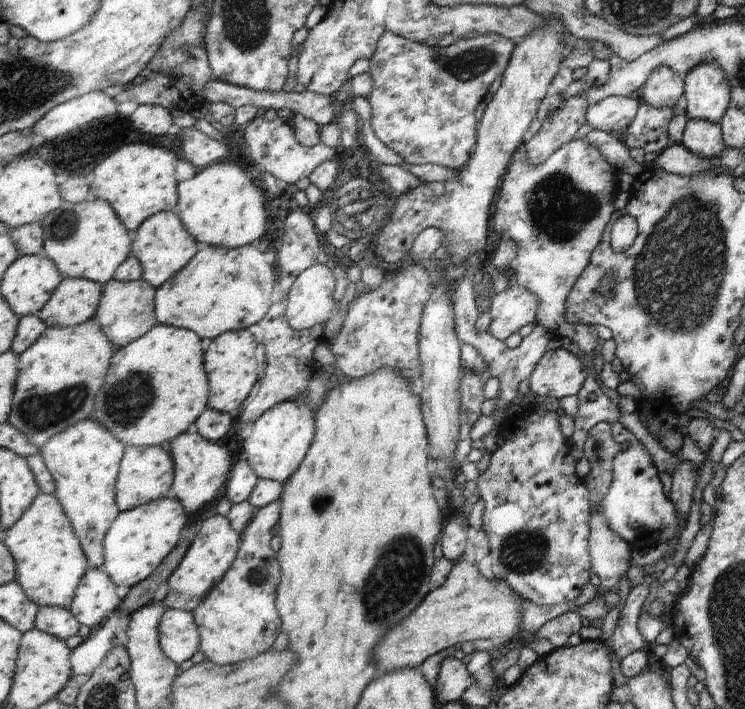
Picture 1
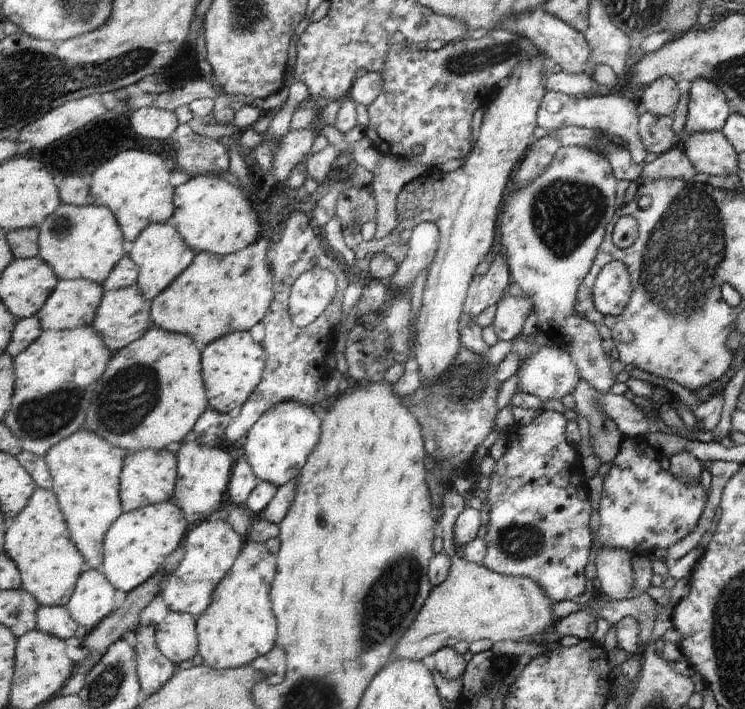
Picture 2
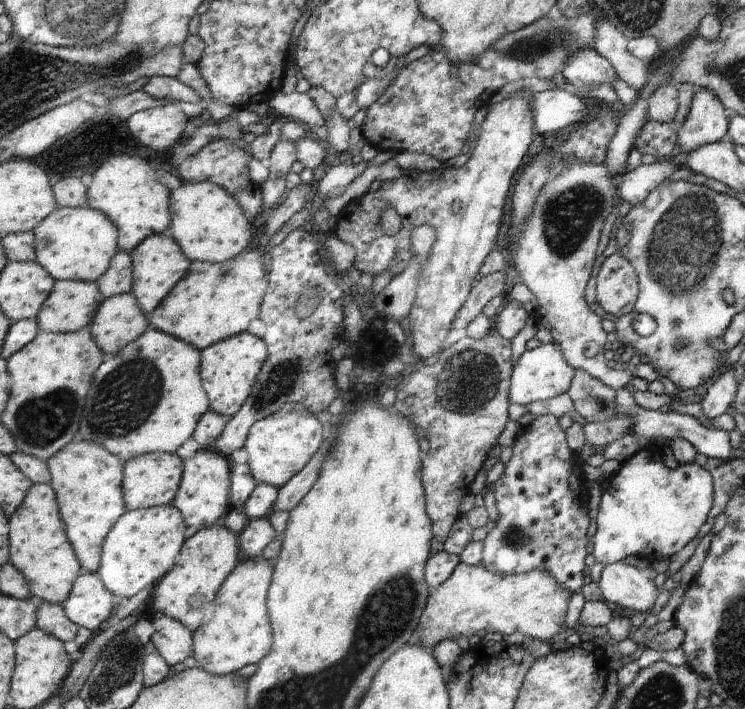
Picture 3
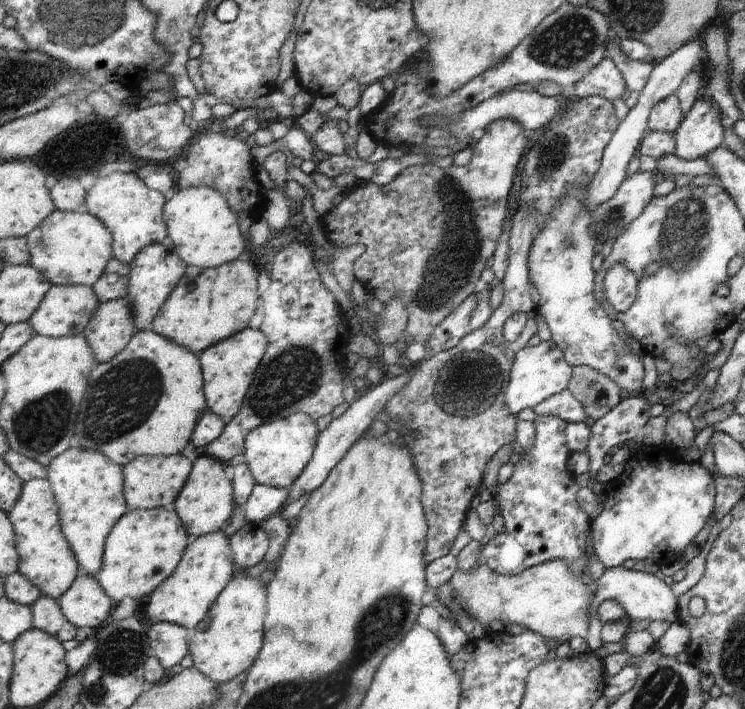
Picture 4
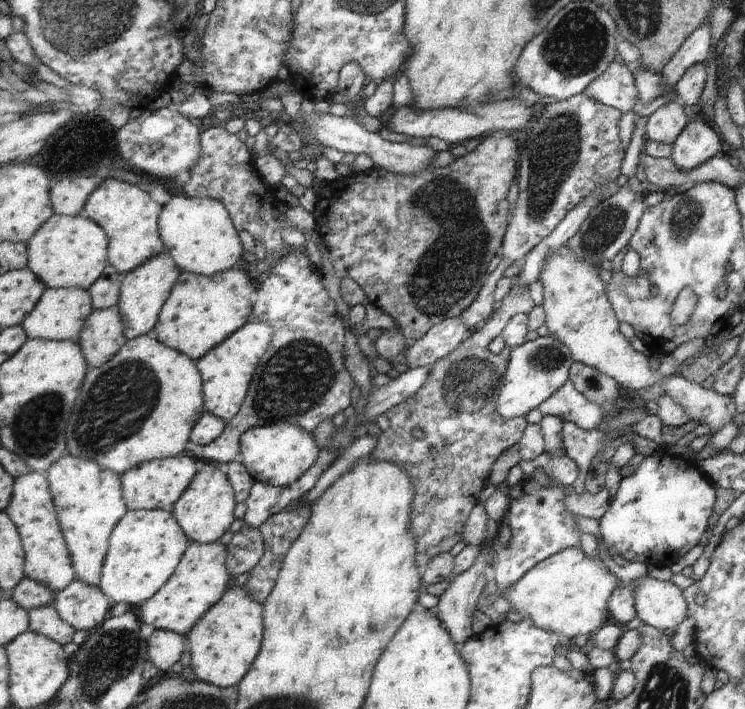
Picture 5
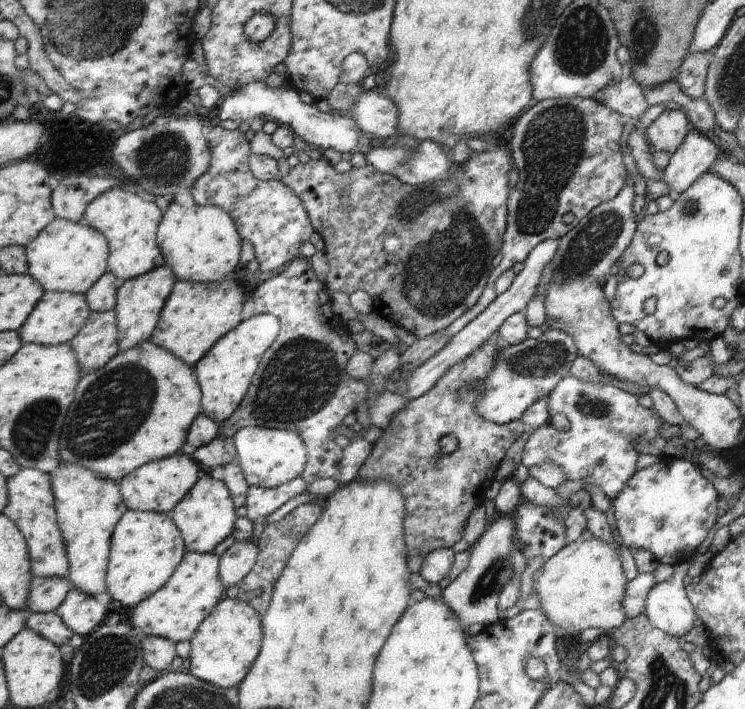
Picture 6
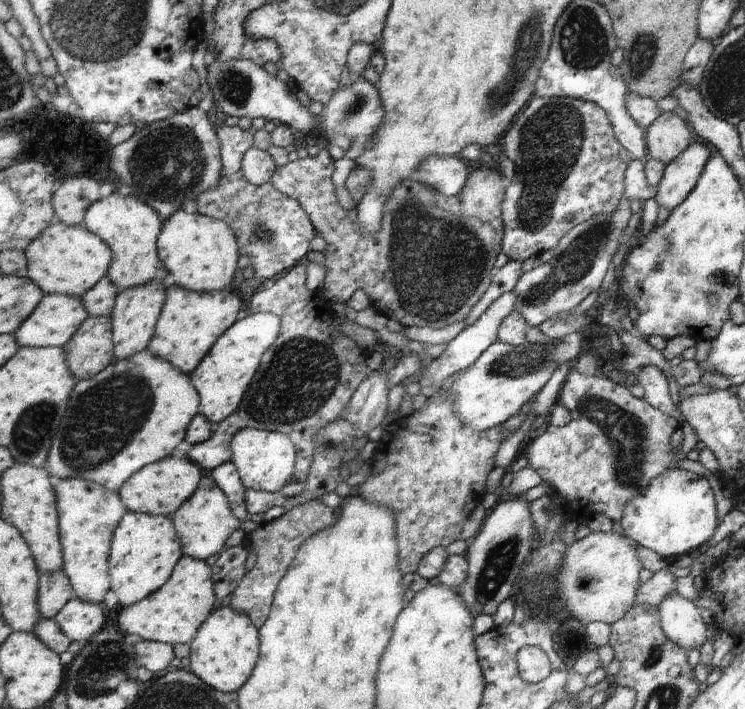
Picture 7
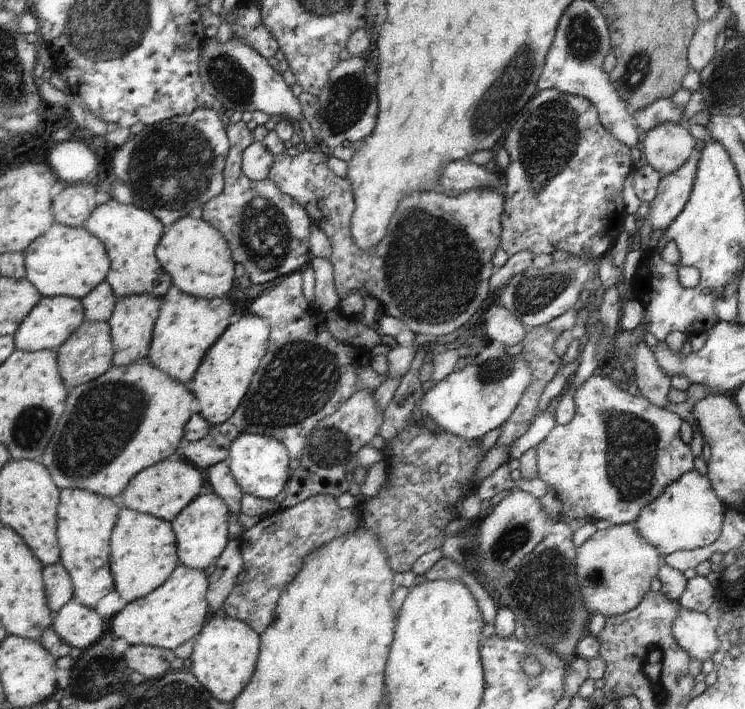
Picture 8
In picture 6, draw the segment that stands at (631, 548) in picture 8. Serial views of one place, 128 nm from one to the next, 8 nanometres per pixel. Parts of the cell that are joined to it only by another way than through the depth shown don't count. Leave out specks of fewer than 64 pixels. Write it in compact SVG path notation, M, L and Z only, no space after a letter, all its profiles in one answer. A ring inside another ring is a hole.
M595 537L584 542L573 541L551 558L543 562L533 576L533 592L539 601L539 610L543 616L555 626L559 626L565 634L582 633L590 628L610 632L617 628L626 618L621 608L621 599L625 586L625 576L620 566L617 546L606 545Z

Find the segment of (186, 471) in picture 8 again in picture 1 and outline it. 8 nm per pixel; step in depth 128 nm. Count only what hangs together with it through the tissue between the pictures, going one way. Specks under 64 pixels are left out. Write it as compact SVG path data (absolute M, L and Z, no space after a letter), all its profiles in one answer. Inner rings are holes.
M160 445L126 447L122 470L116 484L116 499L120 512L133 510L157 499L172 497L175 467L176 464L171 452L163 450Z

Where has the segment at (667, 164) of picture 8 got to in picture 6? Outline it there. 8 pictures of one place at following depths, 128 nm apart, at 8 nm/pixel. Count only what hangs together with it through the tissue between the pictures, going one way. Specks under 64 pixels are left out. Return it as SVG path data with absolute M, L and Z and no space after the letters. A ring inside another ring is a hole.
M665 109L658 114L643 132L651 150L670 155L675 152L687 131L692 128L689 119L679 110Z

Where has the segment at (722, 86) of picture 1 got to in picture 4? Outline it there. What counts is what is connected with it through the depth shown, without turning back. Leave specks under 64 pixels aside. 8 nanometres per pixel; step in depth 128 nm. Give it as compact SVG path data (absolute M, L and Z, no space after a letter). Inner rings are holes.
M698 98L673 133L673 155L683 161L702 158L723 139L721 113L710 99Z

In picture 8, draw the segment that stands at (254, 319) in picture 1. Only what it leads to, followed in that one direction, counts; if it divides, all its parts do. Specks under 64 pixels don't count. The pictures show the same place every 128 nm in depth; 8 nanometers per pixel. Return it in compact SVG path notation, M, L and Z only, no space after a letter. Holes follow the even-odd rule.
M173 284L162 298L162 310L154 328L148 359L156 367L168 372L176 381L187 384L194 379L210 348L235 320L233 312L235 304L229 298L206 299L191 296Z

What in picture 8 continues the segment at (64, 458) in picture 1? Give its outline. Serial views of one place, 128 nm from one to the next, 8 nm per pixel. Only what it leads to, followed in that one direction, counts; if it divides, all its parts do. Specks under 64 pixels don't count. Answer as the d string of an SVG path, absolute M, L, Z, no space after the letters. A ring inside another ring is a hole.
M87 489L62 490L58 508L58 539L62 548L63 566L70 572L74 584L74 598L82 605L97 608L97 604L116 590L110 567L111 539L121 509L111 497Z

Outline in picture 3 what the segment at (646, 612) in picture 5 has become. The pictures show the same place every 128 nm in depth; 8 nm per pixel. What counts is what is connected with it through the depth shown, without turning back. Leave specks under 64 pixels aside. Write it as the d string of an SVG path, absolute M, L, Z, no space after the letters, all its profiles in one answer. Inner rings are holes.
M624 561L607 564L601 570L599 593L610 607L631 612L649 612L654 605L659 588L646 574Z

